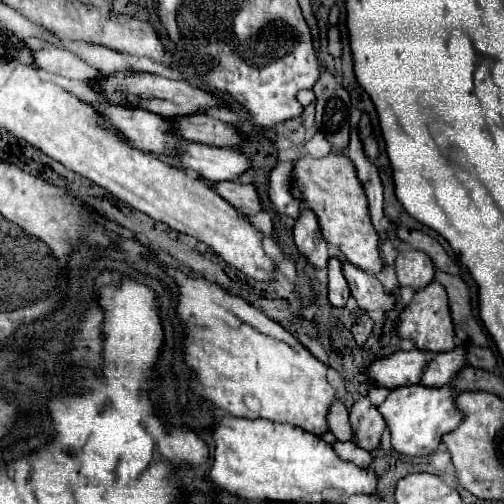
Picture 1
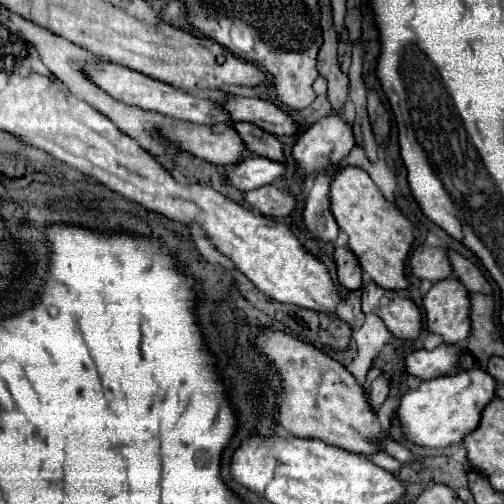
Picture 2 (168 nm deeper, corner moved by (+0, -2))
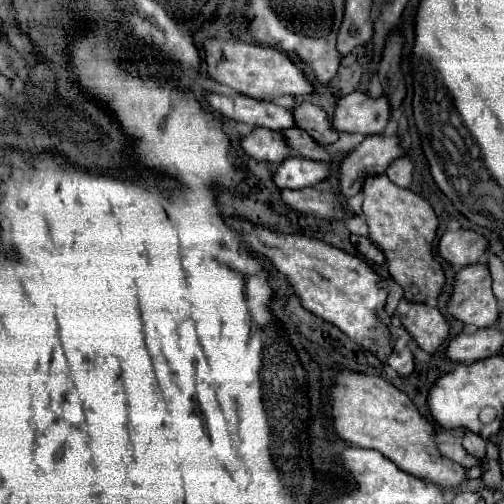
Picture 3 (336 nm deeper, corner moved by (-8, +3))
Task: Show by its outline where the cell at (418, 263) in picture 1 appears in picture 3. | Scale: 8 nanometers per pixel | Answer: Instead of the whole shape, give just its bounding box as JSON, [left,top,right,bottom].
[440,229,488,269]

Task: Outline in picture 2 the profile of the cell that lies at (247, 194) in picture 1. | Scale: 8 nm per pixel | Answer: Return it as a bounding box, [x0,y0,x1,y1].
[244,184,296,218]

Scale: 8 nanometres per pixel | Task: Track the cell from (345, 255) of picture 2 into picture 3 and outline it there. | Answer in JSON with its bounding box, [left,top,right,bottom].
[350,235,386,265]

